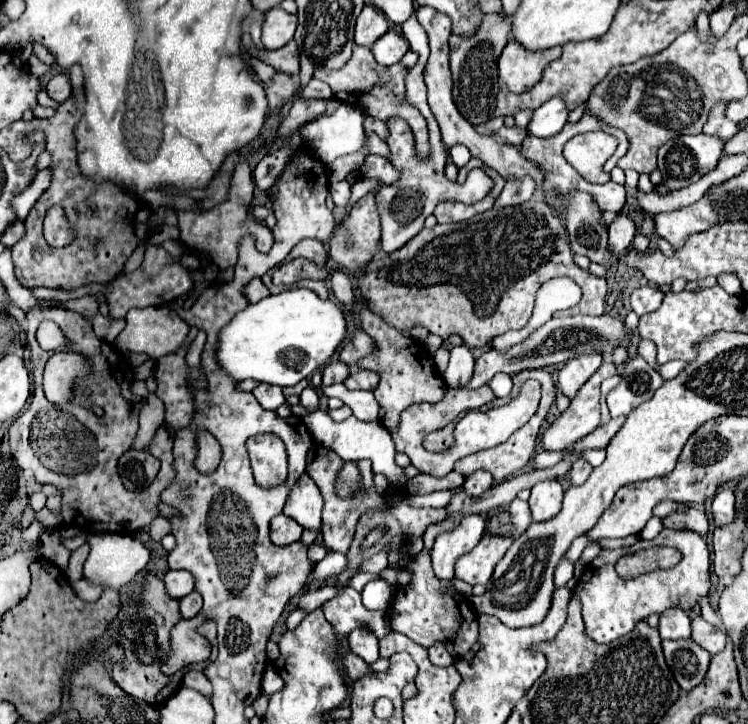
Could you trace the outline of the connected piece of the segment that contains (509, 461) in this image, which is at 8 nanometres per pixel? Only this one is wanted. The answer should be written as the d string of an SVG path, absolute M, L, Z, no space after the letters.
M544 369L521 371L512 377L513 388L508 397L505 399L495 399L490 405L486 404L484 407L481 407L479 411L488 411L489 406L502 406L508 403L512 398L517 397L523 382L528 379L539 381L542 387L541 399L536 411L536 415L534 415L534 417L532 417L532 419L530 419L530 421L528 421L524 427L520 427L518 431L514 431L514 433L510 435L510 439L508 439L508 441L504 441L504 443L500 443L498 447L492 447L492 449L486 449L486 451L480 451L480 453L474 453L474 455L468 455L468 457L464 457L464 459L456 461L454 471L458 471L460 475L468 477L468 475L472 475L474 471L484 469L484 471L490 471L490 473L492 473L492 477L494 477L494 481L496 481L496 483L502 483L506 477L510 477L510 475L514 475L514 473L518 473L520 469L524 469L524 467L530 463L530 459L534 457L534 447L536 447L536 439L538 439L540 427L542 427L542 423L544 423L544 419L546 419L546 415L548 415L548 407L550 407L550 405L556 401L556 386L551 378L551 375Z

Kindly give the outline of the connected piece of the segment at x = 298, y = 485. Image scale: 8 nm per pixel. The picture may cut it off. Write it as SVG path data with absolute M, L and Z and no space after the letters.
M304 473L290 489L290 495L284 505L284 515L298 521L304 529L320 531L322 507L324 507L324 499L316 483L310 479L310 475Z

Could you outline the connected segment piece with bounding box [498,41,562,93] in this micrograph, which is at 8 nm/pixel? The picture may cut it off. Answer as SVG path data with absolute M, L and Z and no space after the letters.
M510 41L498 59L498 75L512 93L524 93L542 79L544 69L560 55L562 47L550 51L524 51L522 45Z

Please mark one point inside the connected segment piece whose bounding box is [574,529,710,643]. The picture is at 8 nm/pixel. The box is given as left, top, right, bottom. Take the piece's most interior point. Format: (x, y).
(611, 606)

